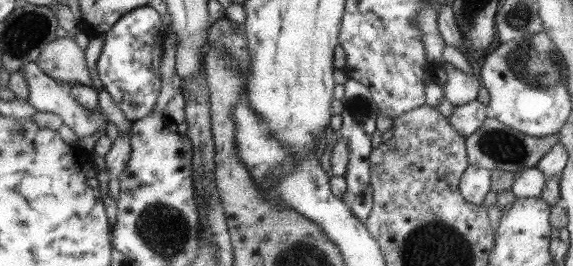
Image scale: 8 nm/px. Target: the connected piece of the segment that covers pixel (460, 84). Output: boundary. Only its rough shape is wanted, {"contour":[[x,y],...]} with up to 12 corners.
{"contour":[[448,68],[443,95],[454,106],[476,101],[480,79]]}

